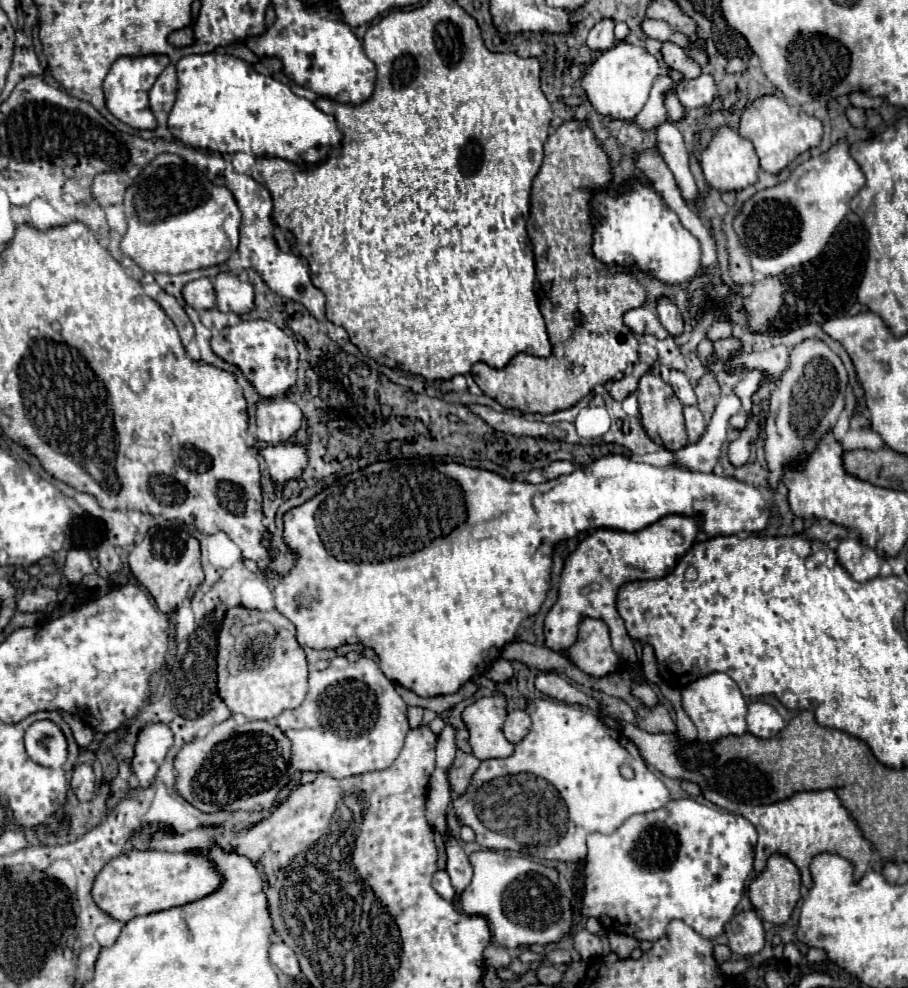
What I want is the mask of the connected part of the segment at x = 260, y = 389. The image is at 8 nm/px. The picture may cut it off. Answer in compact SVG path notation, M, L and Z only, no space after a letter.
M242 320L220 332L212 332L210 344L216 356L240 368L240 372L246 376L246 380L254 386L254 390L262 398L282 396L296 382L298 366L296 342L270 320Z

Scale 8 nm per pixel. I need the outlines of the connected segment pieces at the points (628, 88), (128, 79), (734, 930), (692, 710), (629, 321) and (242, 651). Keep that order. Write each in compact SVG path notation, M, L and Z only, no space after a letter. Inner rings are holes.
M618 42L614 48L602 52L602 56L588 68L582 78L582 88L586 90L588 100L596 112L620 120L632 120L644 108L652 80L658 74L666 74L666 70L658 66L656 58L646 48Z
M122 56L120 60L116 60L103 83L108 110L128 126L154 130L156 122L148 104L148 92L166 66L168 66L166 56Z
M754 910L736 914L726 924L726 936L728 936L730 950L740 956L758 954L766 942L766 932L764 932L762 920Z
M714 672L688 684L682 690L682 706L698 730L700 744L714 744L724 736L742 736L746 732L746 700L728 674Z
M640 306L632 308L624 314L624 324L634 332L634 334L652 334L656 338L668 338L668 330L660 324L658 316L654 310Z
M236 606L236 608L228 608L218 632L218 654L216 654L216 672L218 672L218 696L226 702L228 710L232 714L242 714L248 720L270 720L274 716L278 716L284 710L294 710L302 704L306 692L308 692L308 664L306 664L306 654L300 648L300 644L296 642L296 628L278 612L272 610L272 624L268 620L256 620L254 614L258 616L258 612L244 608L244 606ZM260 628L260 632L264 632L266 642L264 644L252 644L254 638L250 636L250 630Z

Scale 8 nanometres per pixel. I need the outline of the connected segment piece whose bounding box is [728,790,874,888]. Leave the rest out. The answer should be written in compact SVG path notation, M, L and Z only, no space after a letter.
M822 790L822 792L798 792L782 802L768 804L768 806L748 806L748 804L730 804L728 810L742 814L746 820L754 824L758 830L758 844L756 844L756 860L754 870L762 872L766 868L766 860L772 854L784 854L788 856L800 870L802 884L806 888L812 886L808 864L816 854L822 852L834 852L844 856L854 864L854 876L860 878L868 866L874 852L872 842L868 842L852 818L852 814L844 808L838 794L834 790Z

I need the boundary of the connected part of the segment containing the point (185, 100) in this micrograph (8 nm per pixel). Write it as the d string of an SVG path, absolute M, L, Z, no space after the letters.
M192 54L184 56L178 64L178 96L168 118L168 130L172 136L192 148L202 148L221 154L248 152L254 156L278 156L294 164L316 164L322 162L330 148L338 146L342 134L336 120L320 112L310 100L292 94L292 90L274 80L272 76L256 74L246 60L230 54Z

